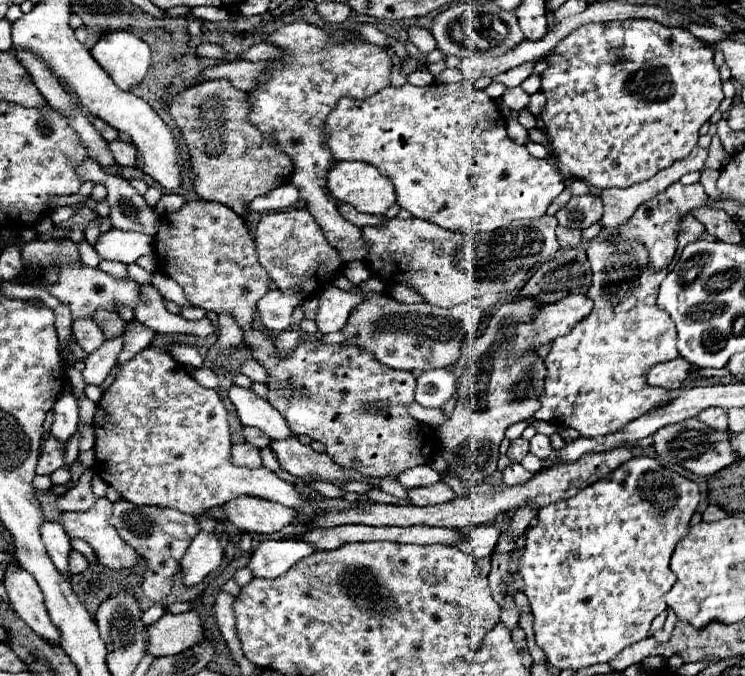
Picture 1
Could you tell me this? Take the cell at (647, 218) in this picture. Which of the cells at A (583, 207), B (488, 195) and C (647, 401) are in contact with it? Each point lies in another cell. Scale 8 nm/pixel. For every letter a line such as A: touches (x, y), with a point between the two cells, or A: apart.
A: apart
B: apart
C: touches (642, 248)

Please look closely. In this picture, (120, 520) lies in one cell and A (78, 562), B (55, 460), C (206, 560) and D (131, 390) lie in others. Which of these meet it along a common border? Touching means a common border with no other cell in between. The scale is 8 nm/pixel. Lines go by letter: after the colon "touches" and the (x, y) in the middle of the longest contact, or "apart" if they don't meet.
A: apart
B: apart
C: touches (189, 543)
D: touches (159, 506)

